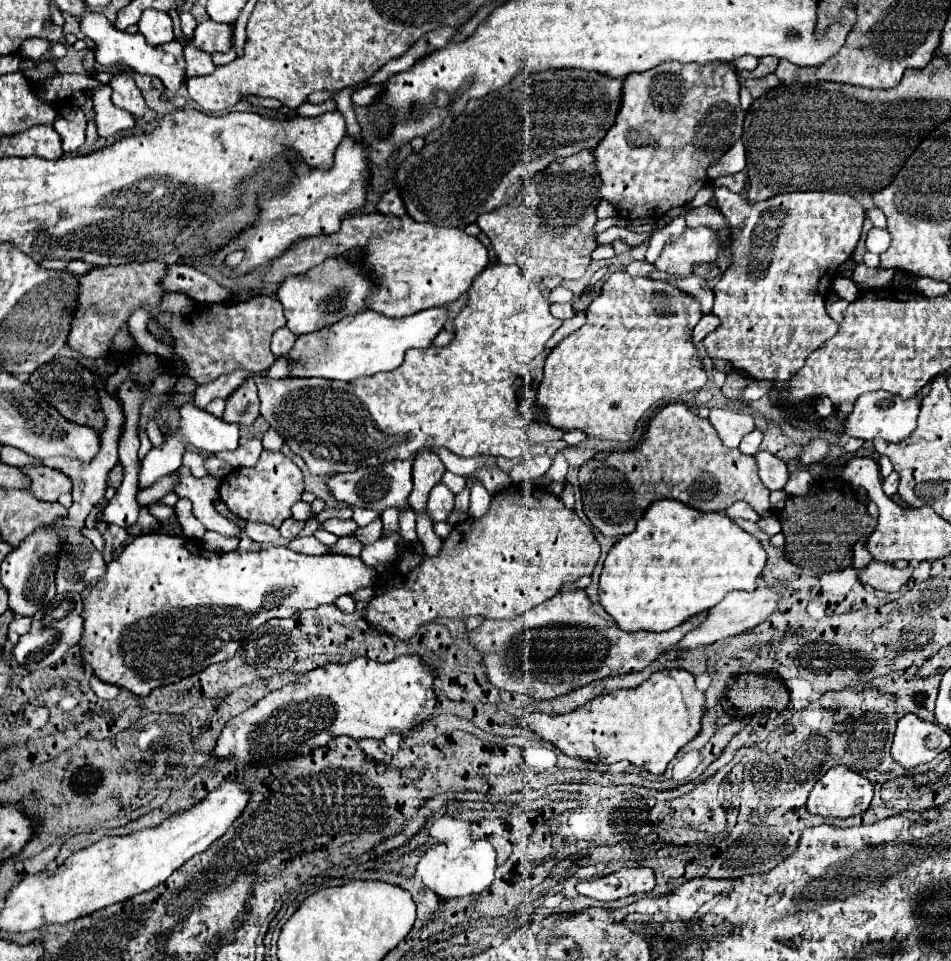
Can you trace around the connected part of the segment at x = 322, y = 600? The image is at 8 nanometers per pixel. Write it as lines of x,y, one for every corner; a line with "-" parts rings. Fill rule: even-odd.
147,533
147,535
139,535
137,539
133,539
129,545
125,545
125,549
119,553
119,557
115,557
111,563
107,563
107,571
105,575
97,581
97,585
93,585
89,589
89,595
83,599
83,635
79,639
79,649
81,649
81,665
83,667
91,667
93,675
99,677
103,683
109,685
117,685
121,689
127,689
131,693
135,693
137,697
145,697
149,695
153,689
181,681
189,675
195,675
203,669
207,669
213,663
221,663
233,657
233,653
237,651
237,647
241,645
241,641
245,637
249,637
259,625
263,625
265,621
273,619
273,617
291,617
297,609
315,609
319,605
327,605
327,603
335,603
337,597
341,595
353,595
357,589
363,587
373,587
377,579
377,573
373,567
365,565
361,561
361,557
349,557
349,555
321,555
321,557
311,557
311,555
303,555
303,553
295,553
285,545
277,545
277,547
267,547
259,553
217,553
217,551
209,551
203,547
201,541
195,539
179,539
173,535
163,535
163,533

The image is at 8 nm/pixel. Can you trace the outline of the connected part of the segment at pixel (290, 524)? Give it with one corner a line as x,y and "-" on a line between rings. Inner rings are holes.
289,517
289,519
279,527
279,533
281,533
281,537
289,537
289,539
293,539
293,537
299,535
299,531
301,531
303,527
305,527
305,521
297,521
297,519

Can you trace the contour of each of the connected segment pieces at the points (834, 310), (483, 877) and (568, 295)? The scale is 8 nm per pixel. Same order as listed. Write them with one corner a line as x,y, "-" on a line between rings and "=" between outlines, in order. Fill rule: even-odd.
837,299
835,303
831,303
831,305
827,305
825,307
825,311
827,311
827,315
833,319
833,321
837,321
837,323
841,323
843,319
843,311
845,311
845,307
847,307
849,303
845,301
845,299
=
475,841
469,849
461,853
451,853
447,845
439,843
433,845
419,861
417,865
417,879
423,881
427,889
437,893
443,899
453,899
453,897
467,897
467,895
479,895
483,893
491,883
493,883
493,873
495,873
495,849
491,847
489,841
=
555,287
555,289
551,289
551,295
549,295
549,301
551,303
569,303
573,299
573,293
569,291
569,289
565,289
565,287

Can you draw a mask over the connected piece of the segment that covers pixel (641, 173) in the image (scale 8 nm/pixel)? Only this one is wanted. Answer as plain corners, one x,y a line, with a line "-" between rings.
669,61
669,63
663,63
651,71
645,71
645,73
633,73
627,77
625,85
623,85
623,107
617,115
617,121
615,125
607,131
607,135
603,137
603,141
597,145
597,149
593,151
595,155
595,165
597,165
597,173
601,177
601,197
607,199
619,213
619,217
625,217
629,221
635,221
635,219
661,219
669,209
673,207
681,207
685,203
689,203
697,191
709,181
707,177
707,169
717,163
725,151
741,137
743,133
743,111
741,111
741,105
739,105
739,79
737,79
737,73
735,69
729,65
729,63
723,63
723,61
715,61
711,65
695,65
695,63
677,63
677,61

